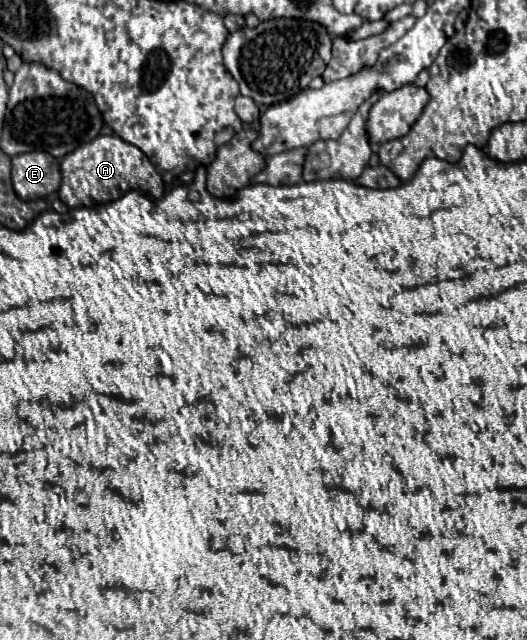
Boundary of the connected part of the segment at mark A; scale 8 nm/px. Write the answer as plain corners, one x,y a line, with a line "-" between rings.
97,136
95,140
79,146
71,154
67,154
61,162
61,188
59,198
69,208
83,208
83,206
99,206
109,204
131,190
139,190
153,198
163,196
163,180
149,158
133,144
121,140
119,136

